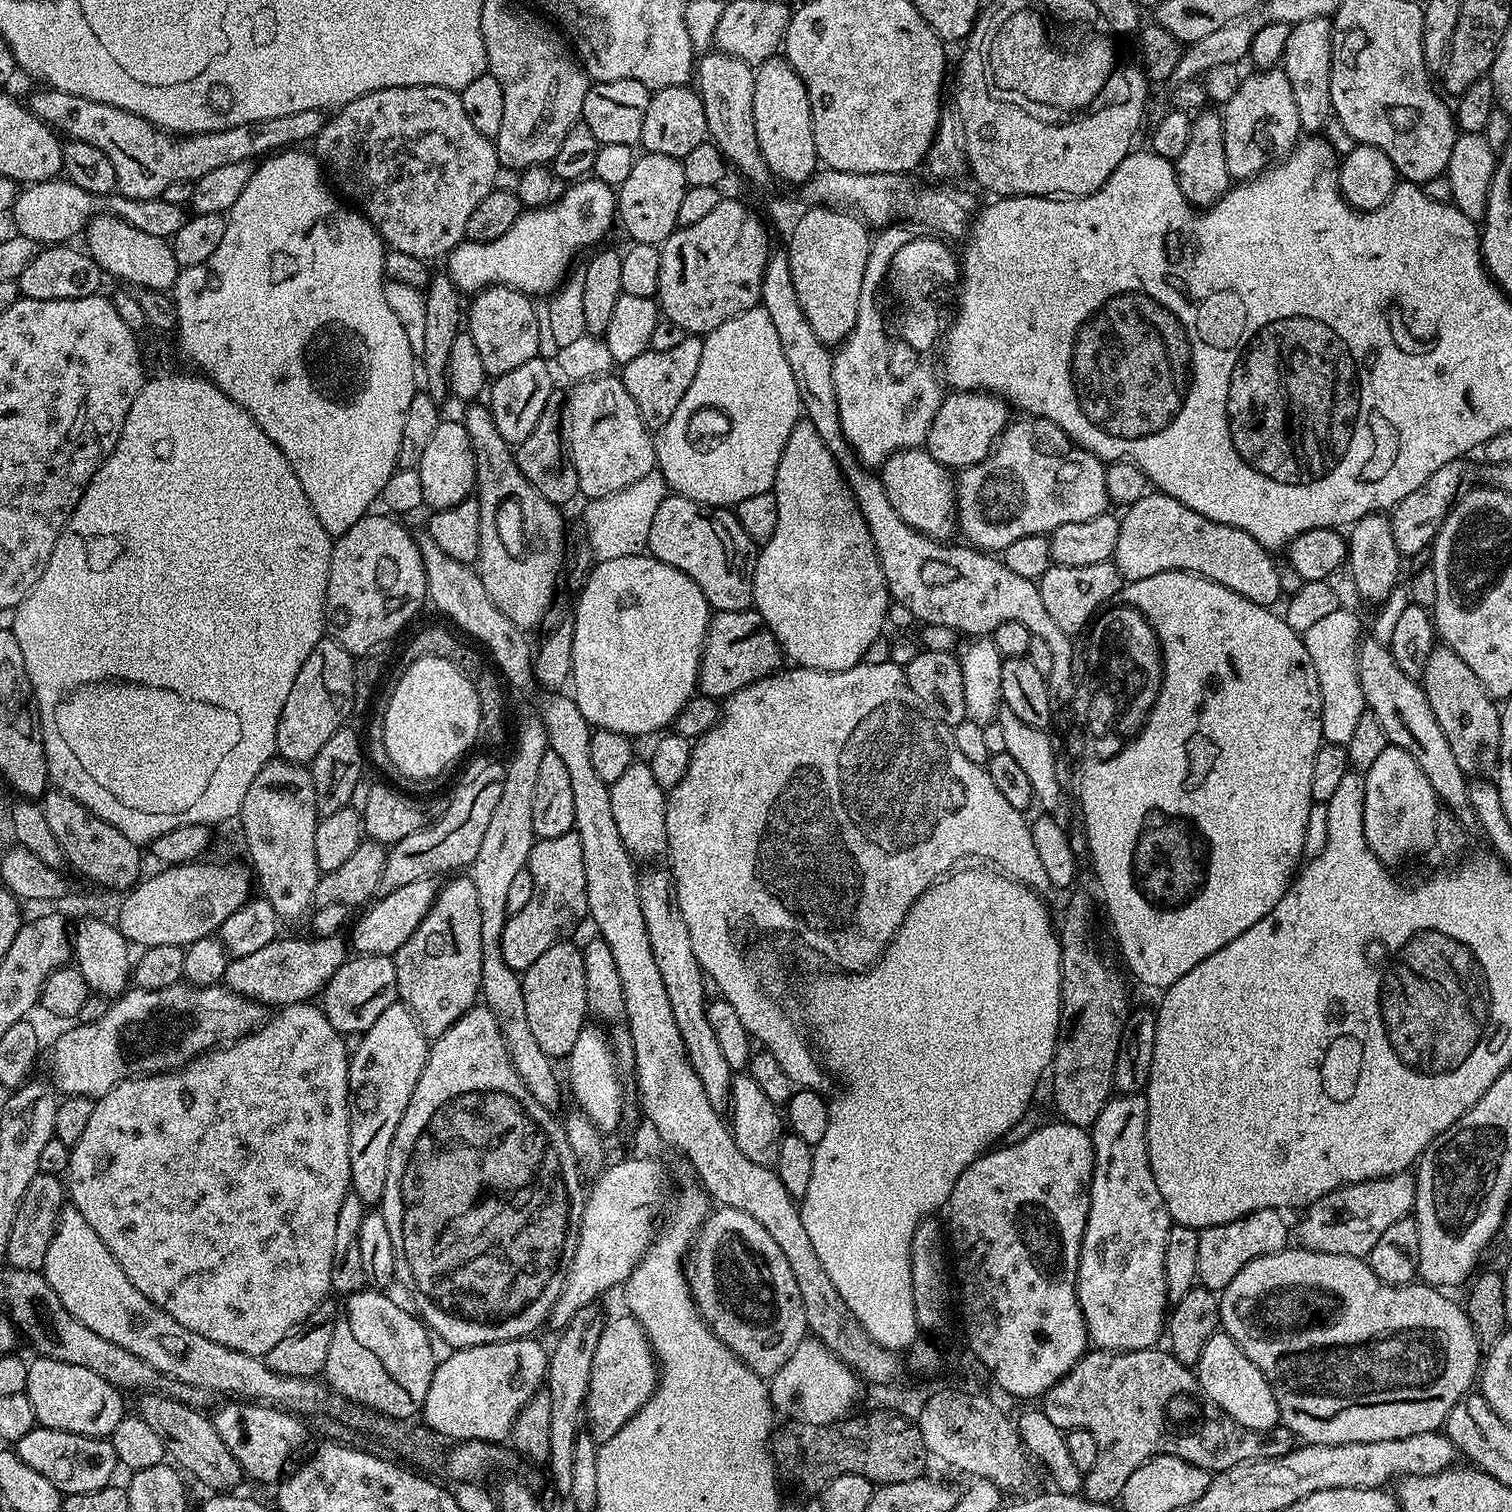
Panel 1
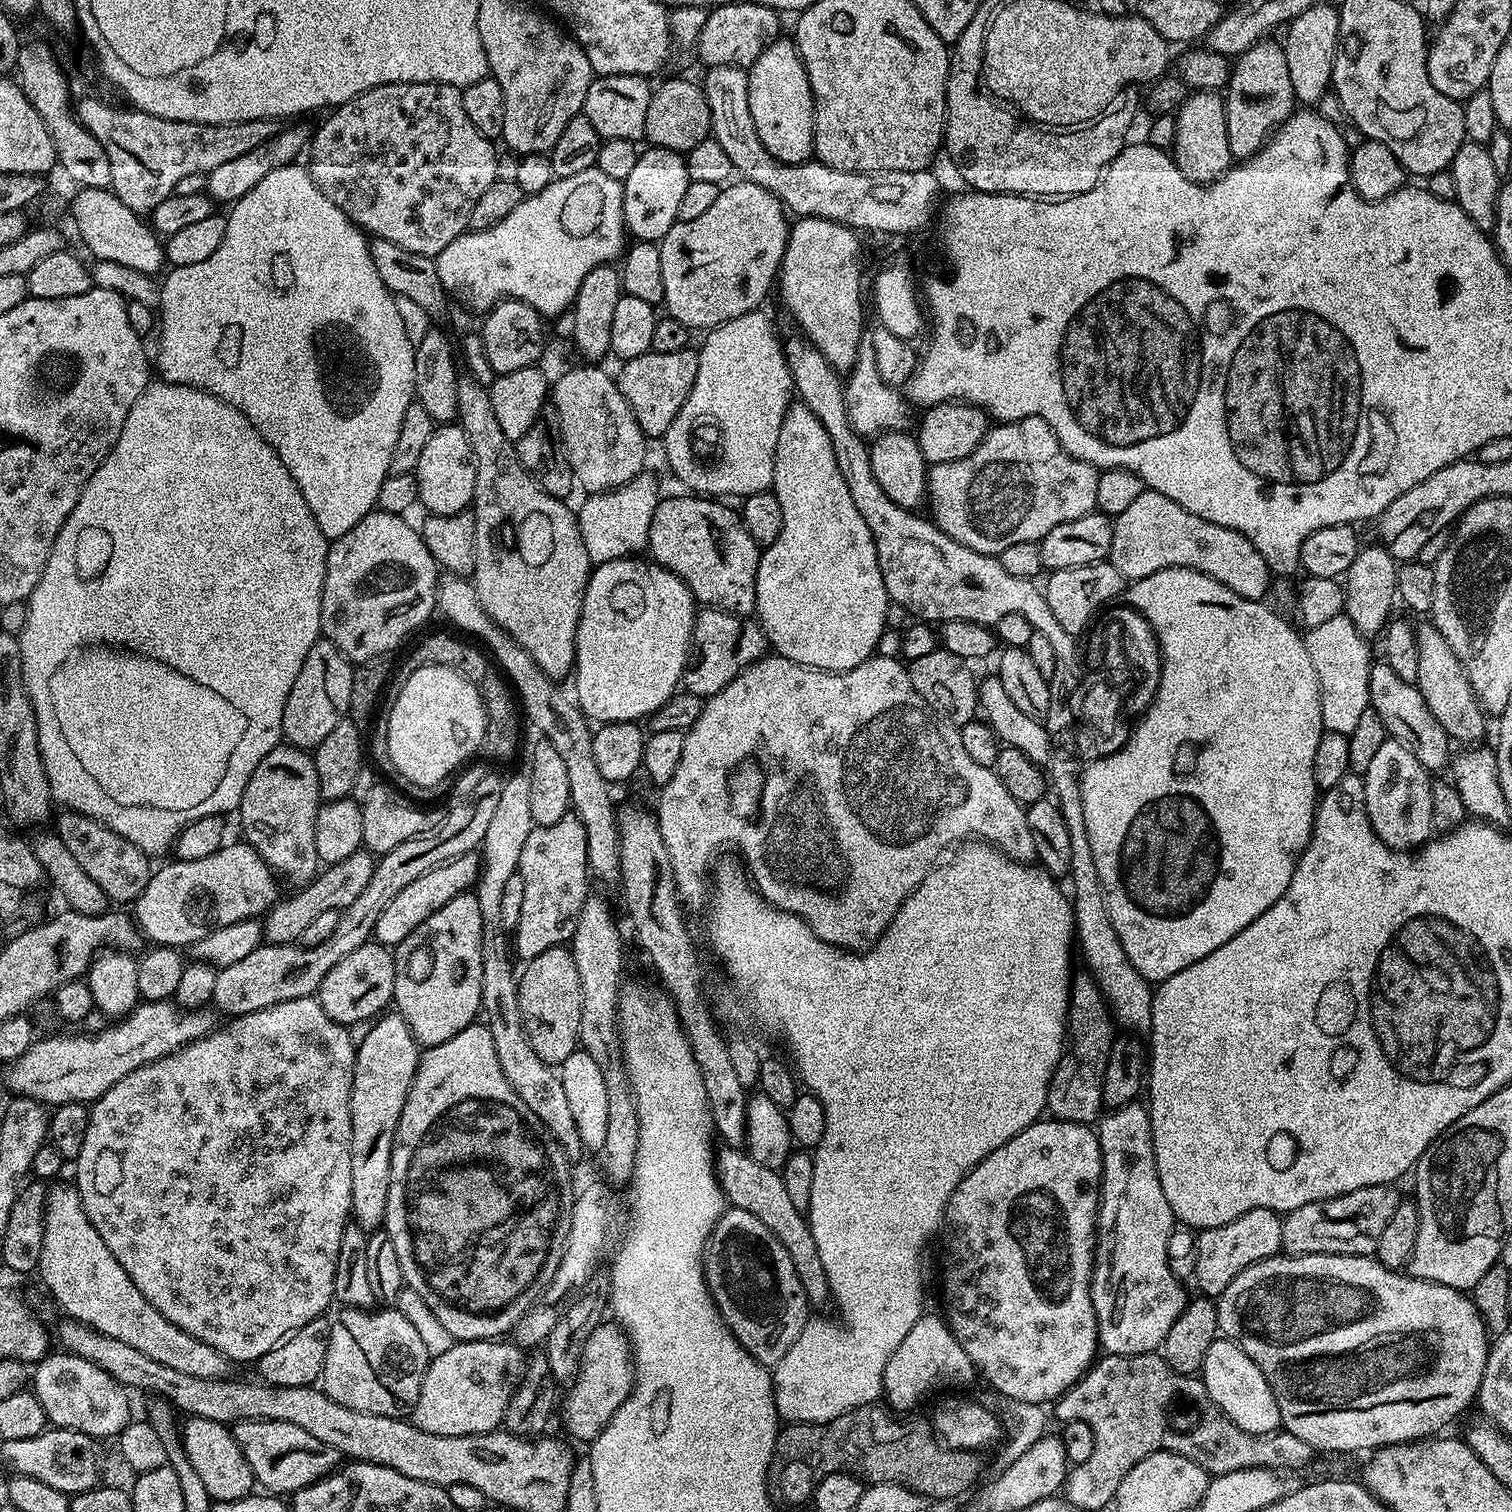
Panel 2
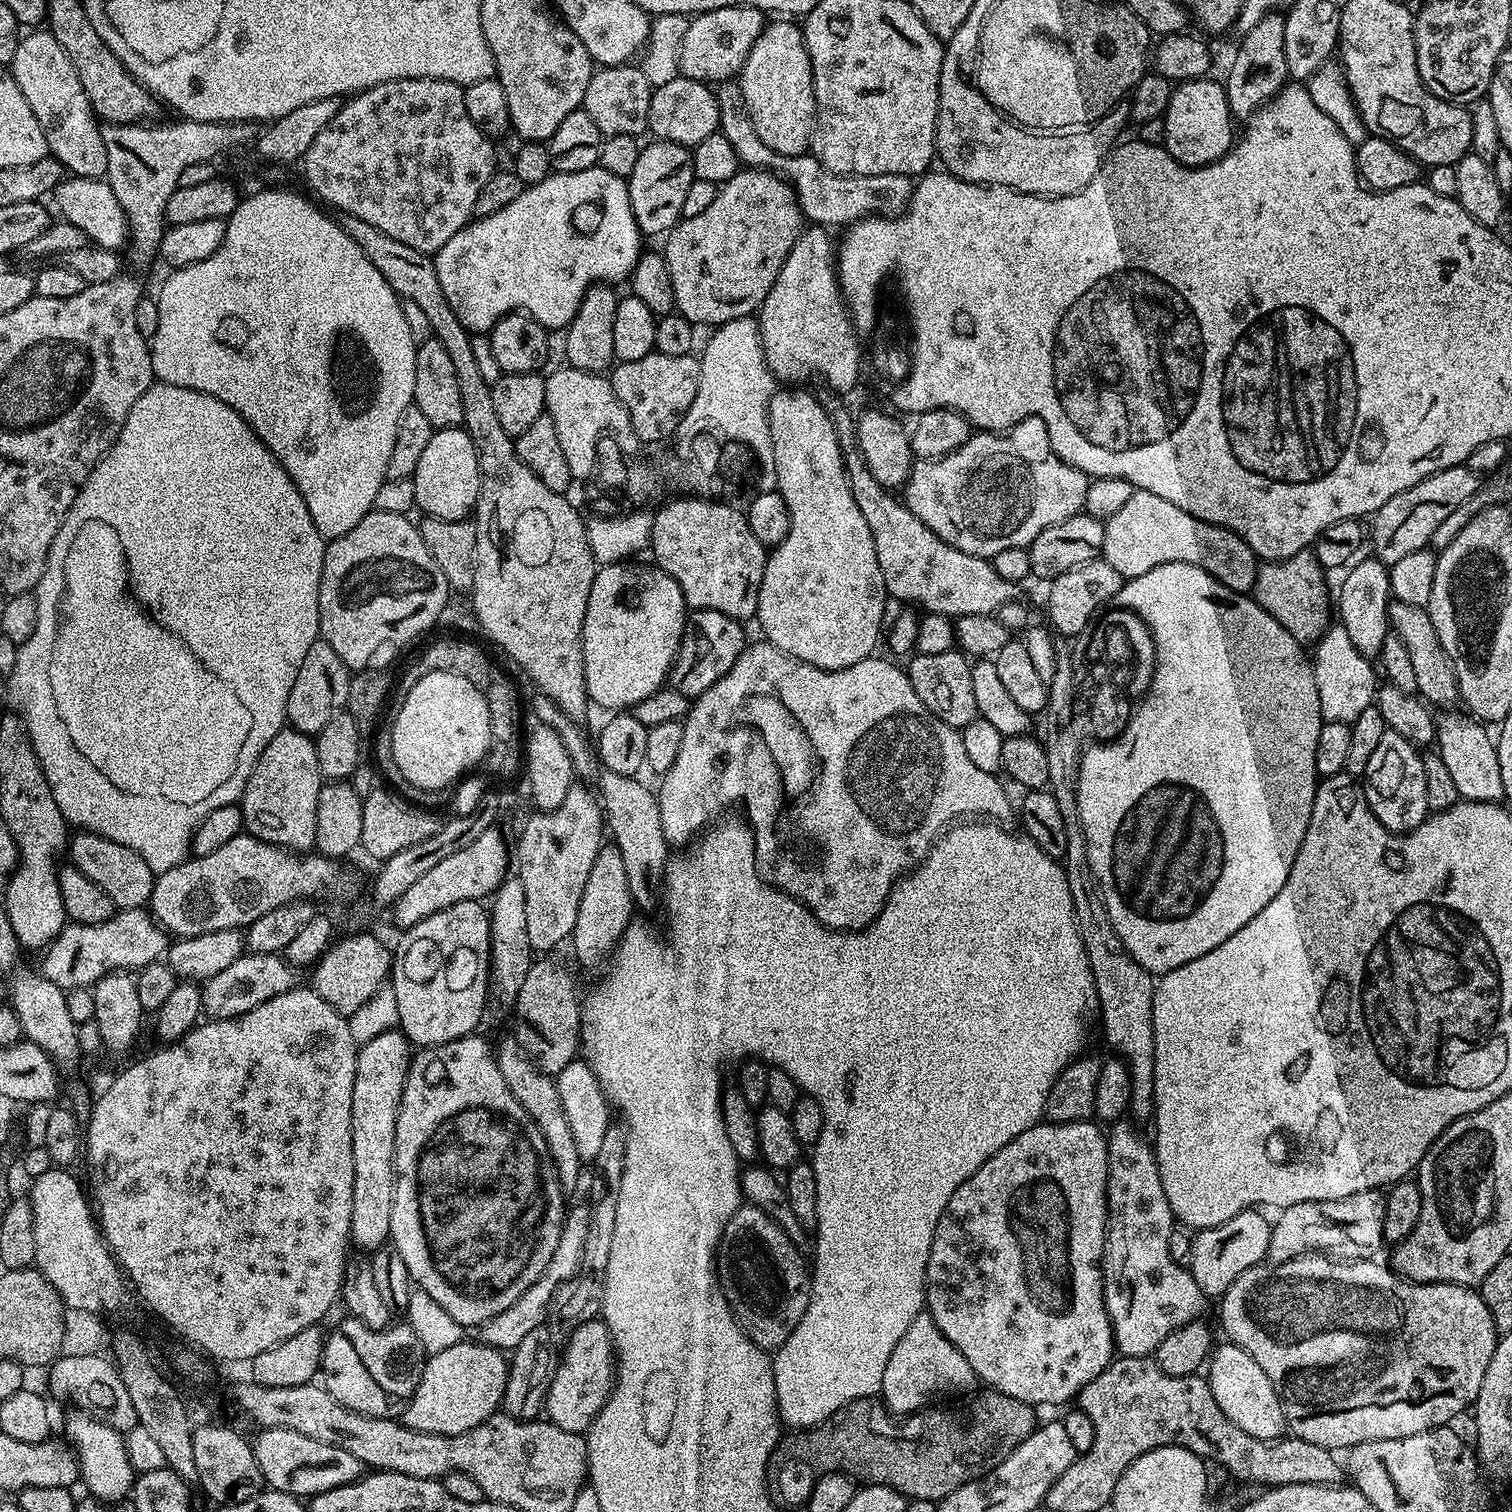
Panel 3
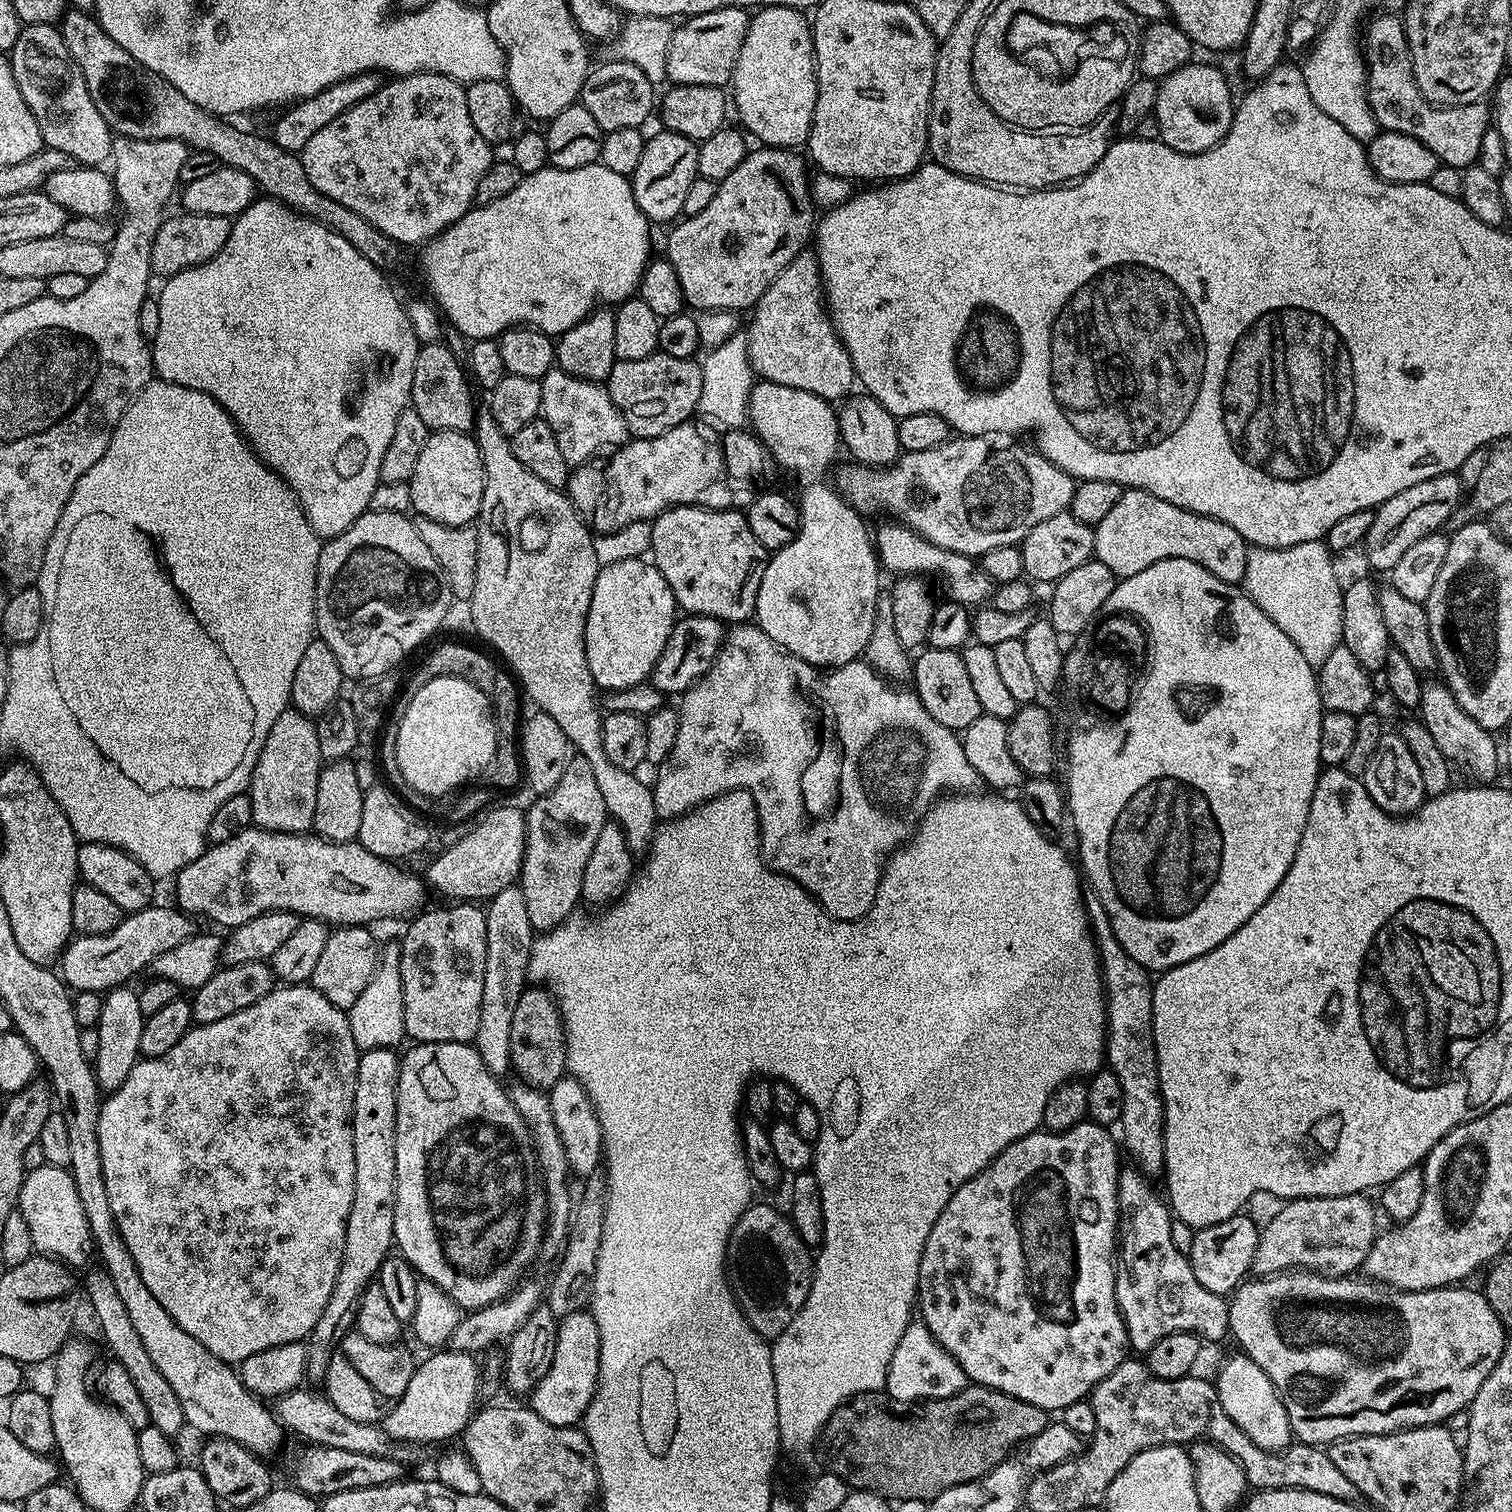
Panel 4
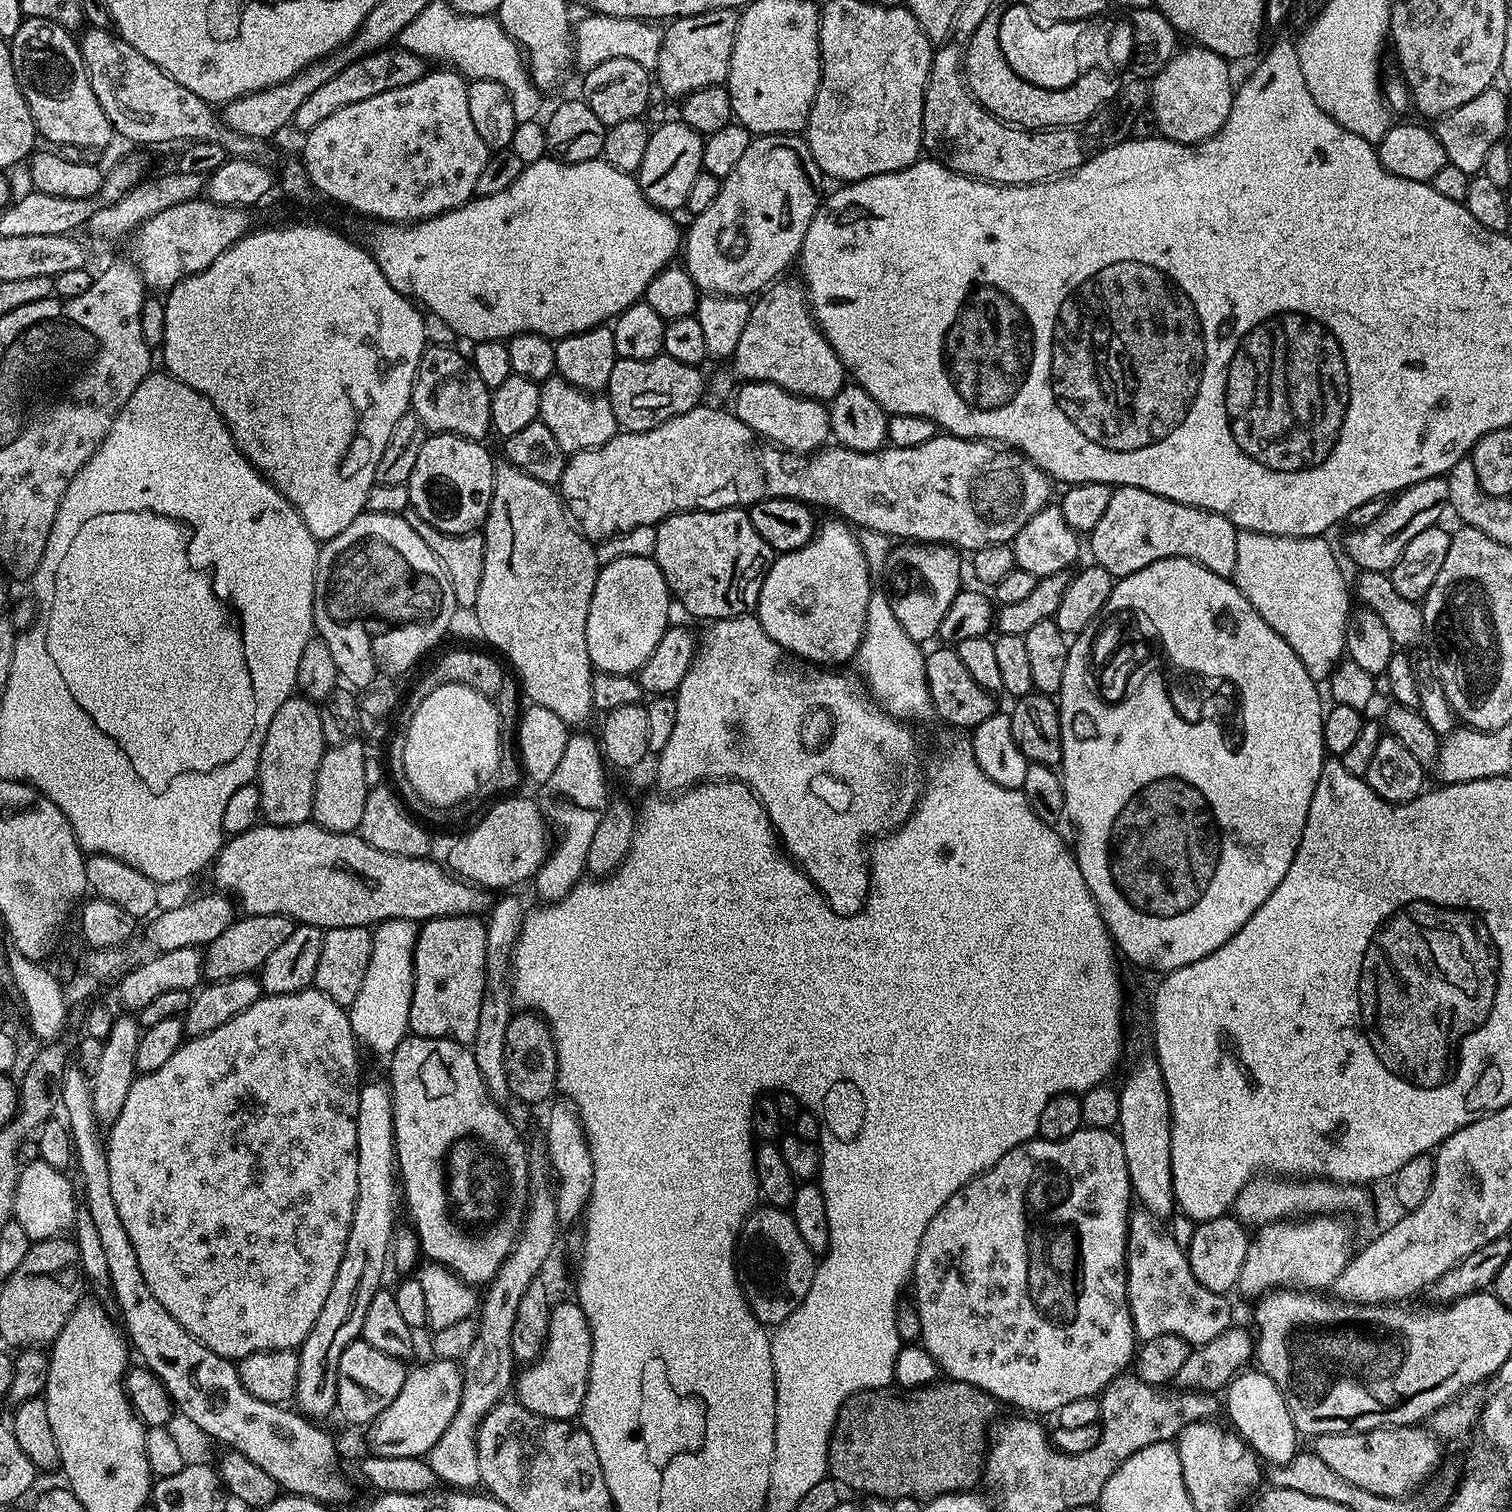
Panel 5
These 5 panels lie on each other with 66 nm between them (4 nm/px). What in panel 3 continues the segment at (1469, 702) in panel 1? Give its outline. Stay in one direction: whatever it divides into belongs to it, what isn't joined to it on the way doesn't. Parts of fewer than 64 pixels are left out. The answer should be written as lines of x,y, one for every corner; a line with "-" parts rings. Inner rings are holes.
1393,599
1388,605
1388,623
1395,636
1402,638
1406,650
1410,650
1410,662
1414,665
1414,675
1418,678
1416,692
1429,705
1437,704
1440,710
1451,709
1451,704
1460,700
1458,678
1446,650
1442,650
1442,642
1438,642
1438,630
1434,630
1434,622
1430,622
1427,607
1410,606

